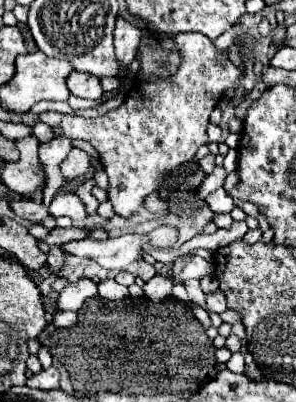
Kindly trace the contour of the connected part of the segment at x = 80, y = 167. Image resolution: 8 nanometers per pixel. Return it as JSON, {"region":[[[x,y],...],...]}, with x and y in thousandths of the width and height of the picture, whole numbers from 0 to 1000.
{"region":[[[240,371],[233,391],[206,405],[206,425],[220,445],[253,445],[284,435],[304,413],[304,386],[274,371]]]}

